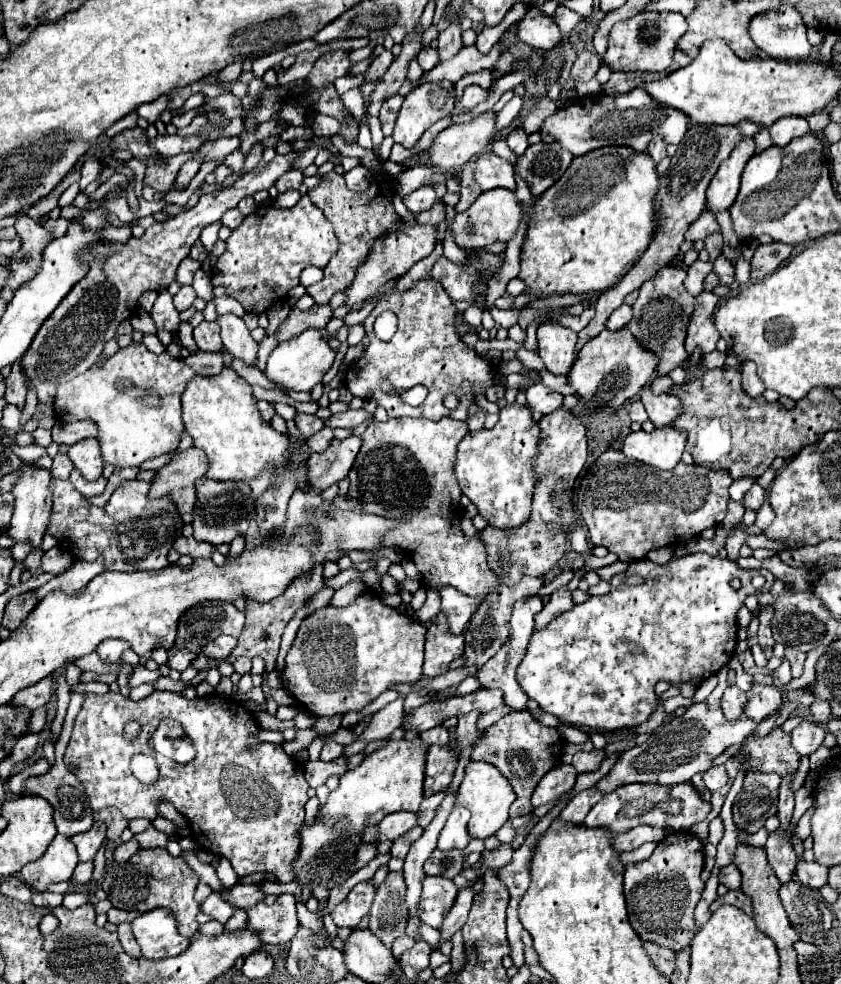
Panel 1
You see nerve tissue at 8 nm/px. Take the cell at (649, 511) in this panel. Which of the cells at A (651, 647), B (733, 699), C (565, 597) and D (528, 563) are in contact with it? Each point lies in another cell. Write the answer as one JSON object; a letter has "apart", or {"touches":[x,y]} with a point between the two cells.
{"A":{"touches":[637,559]},"B":"apart","C":"apart","D":{"touches":[574,505]}}

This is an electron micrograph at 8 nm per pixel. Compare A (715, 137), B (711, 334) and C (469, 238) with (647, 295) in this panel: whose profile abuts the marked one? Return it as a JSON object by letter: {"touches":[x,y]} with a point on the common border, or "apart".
{"A":{"touches":[653,276]},"B":{"touches":[687,326]},"C":"apart"}

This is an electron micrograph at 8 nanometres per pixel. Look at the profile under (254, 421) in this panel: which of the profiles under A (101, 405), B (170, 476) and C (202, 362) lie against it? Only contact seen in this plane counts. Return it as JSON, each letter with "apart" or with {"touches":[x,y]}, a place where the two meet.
{"A":{"touches":[181,404]},"B":{"touches":[205,455]},"C":{"touches":[211,375]}}

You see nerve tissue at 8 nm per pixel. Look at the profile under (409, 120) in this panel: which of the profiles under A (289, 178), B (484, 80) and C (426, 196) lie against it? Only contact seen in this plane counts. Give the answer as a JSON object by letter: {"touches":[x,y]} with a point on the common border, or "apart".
{"A":"apart","B":{"touches":[454,93]},"C":"apart"}

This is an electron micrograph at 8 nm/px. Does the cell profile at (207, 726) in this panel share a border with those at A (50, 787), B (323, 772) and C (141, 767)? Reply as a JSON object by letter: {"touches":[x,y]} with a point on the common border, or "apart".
{"A":{"touches":[84,789]},"B":{"touches":[304,774]},"C":{"touches":[133,773]}}

